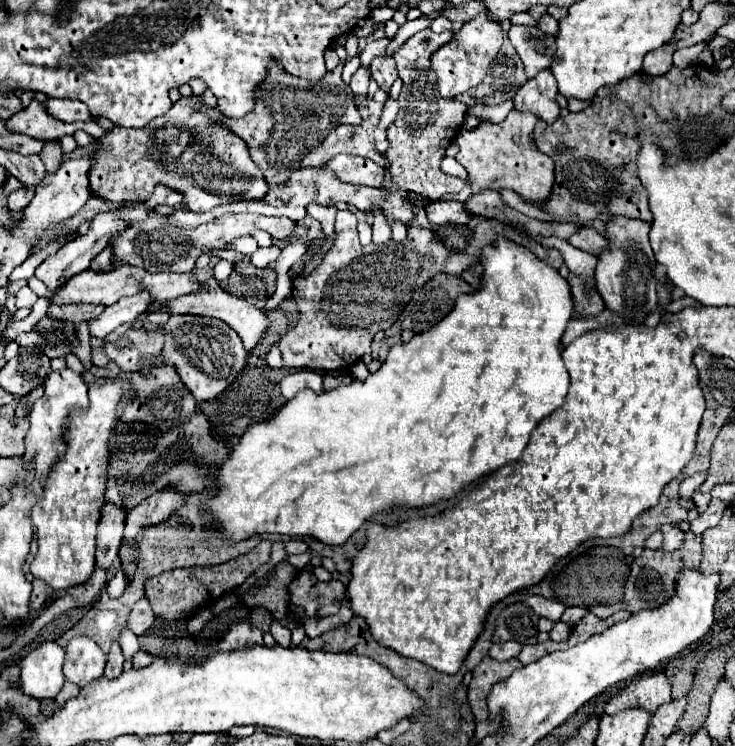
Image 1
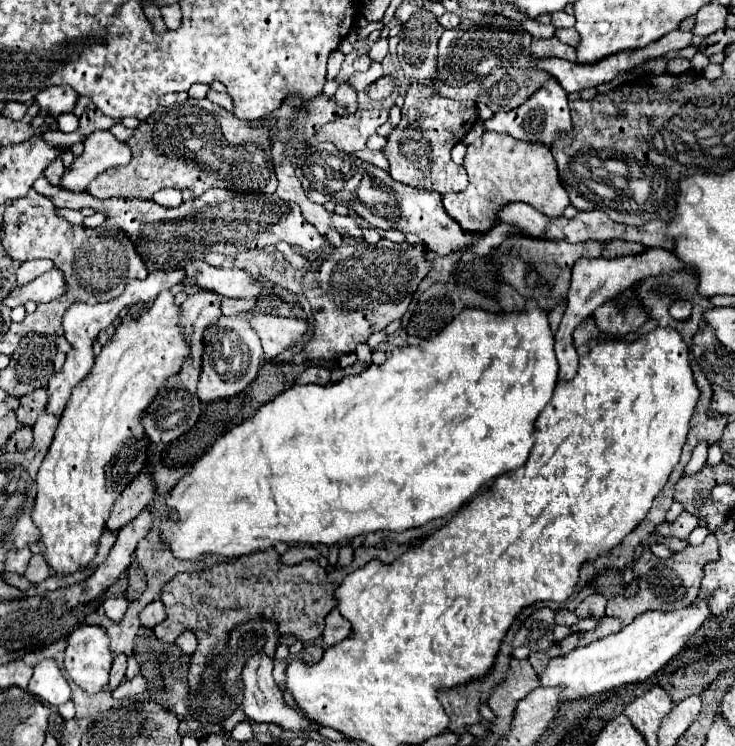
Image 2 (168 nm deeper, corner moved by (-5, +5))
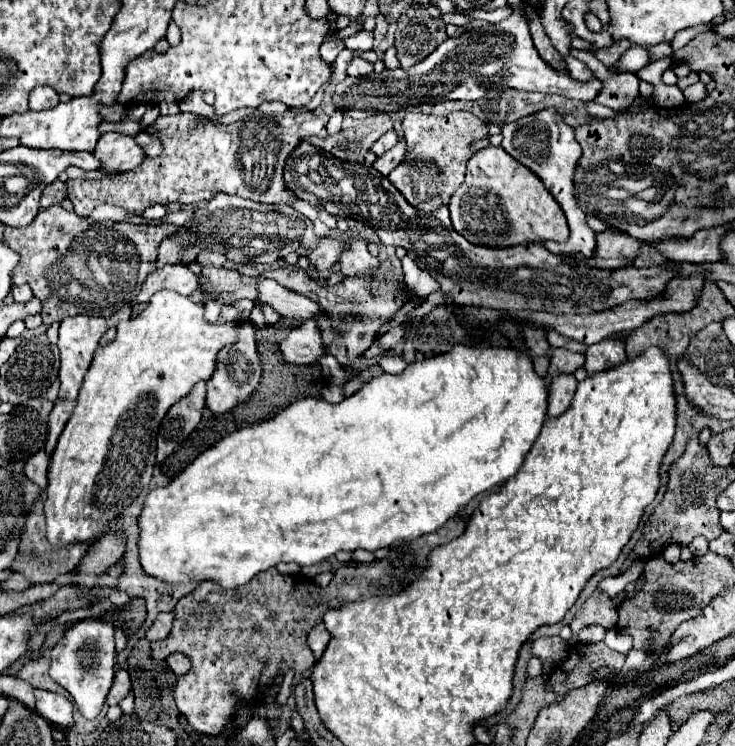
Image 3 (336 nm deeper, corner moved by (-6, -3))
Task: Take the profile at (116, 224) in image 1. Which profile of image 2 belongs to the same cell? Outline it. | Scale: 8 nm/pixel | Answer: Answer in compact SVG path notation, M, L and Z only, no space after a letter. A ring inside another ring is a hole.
M29 260L23 262L17 270L17 286L25 284L25 278L37 278L41 276L45 270L53 270L53 262L49 260Z

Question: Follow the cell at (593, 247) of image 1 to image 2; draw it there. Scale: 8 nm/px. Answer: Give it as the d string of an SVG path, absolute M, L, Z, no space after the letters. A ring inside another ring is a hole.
M607 242L605 250L603 250L603 258L621 258L621 256L635 256L645 252L647 246L639 244L639 242Z

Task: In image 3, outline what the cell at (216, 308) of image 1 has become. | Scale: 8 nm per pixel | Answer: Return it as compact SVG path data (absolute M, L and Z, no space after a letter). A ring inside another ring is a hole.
M306 320L292 328L278 346L280 356L290 364L312 364L324 354L316 320Z

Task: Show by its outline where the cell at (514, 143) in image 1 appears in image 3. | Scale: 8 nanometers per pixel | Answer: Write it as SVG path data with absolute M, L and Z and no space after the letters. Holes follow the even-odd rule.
M488 146L468 160L466 180L454 192L448 208L454 230L478 246L504 248L520 242L568 240L568 222L556 198L530 168L510 158L500 146Z

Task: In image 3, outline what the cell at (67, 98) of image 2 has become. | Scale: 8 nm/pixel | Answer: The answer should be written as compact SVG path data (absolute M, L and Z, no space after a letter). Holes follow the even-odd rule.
M50 86L46 88L34 88L30 94L30 110L50 110L60 102L56 90Z

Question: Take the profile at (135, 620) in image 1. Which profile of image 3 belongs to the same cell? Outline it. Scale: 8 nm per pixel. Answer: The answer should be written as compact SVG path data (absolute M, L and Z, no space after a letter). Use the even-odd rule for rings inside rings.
M162 612L162 614L158 614L158 618L154 620L154 624L148 628L146 638L148 638L150 642L154 642L154 640L164 640L164 638L170 634L172 618L174 618L172 612Z

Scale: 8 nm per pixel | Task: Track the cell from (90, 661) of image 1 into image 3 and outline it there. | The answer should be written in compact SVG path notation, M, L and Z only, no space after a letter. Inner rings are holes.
M88 618L74 624L52 648L50 676L70 692L80 714L88 720L96 718L106 702L106 694L114 680L114 654L114 626L100 618Z

